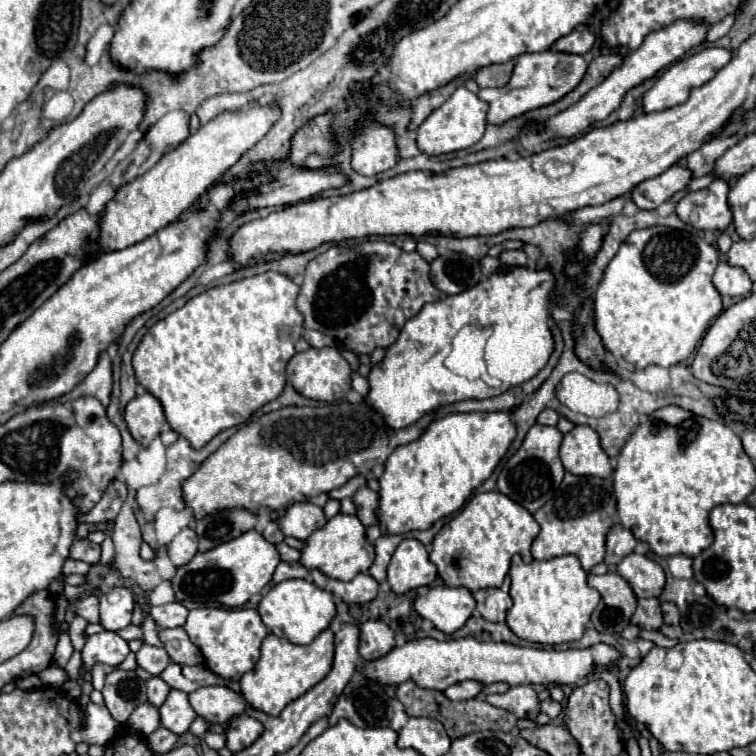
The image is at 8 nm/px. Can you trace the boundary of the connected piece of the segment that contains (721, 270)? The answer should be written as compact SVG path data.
M719 262L715 274L713 274L713 284L723 296L747 296L751 292L751 278L747 272L739 266L731 266L727 262Z

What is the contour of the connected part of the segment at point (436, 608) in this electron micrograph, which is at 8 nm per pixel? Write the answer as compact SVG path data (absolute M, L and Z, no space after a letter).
M433 586L415 598L413 608L419 616L431 620L441 632L453 634L473 614L475 598L467 588Z

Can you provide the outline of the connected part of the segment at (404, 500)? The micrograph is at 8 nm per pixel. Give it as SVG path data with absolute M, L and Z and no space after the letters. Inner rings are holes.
M455 412L429 424L429 428L413 442L399 446L385 462L385 474L379 478L379 522L387 526L389 534L403 534L409 530L427 530L435 520L457 512L467 498L479 488L495 470L499 460L509 450L517 436L517 426L511 412Z

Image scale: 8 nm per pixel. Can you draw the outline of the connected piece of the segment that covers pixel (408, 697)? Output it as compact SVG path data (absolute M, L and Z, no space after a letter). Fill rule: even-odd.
M403 682L403 684L399 684L399 686L397 686L397 700L405 706L405 710L407 710L409 716L425 716L425 718L439 720L439 722L445 726L445 730L447 730L447 734L449 734L451 740L461 738L461 736L471 734L471 732L479 732L479 730L511 732L511 730L515 728L515 722L517 722L517 718L515 718L511 712L491 706L487 700L473 698L473 700L453 702L453 700L449 700L443 692L423 690L423 688L419 688L415 682Z

